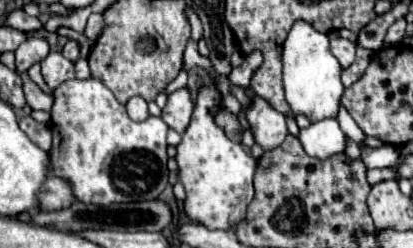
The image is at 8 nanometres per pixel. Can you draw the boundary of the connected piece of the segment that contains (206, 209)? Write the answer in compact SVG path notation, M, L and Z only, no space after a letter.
M205 87L199 91L195 113L183 133L181 143L177 145L175 161L179 165L179 181L185 187L185 213L191 221L205 225L207 229L235 231L235 227L245 219L247 207L255 195L253 175L257 163L253 163L253 157L243 151L241 143L229 141L227 135L215 125L209 109L219 101L221 93L215 87Z

